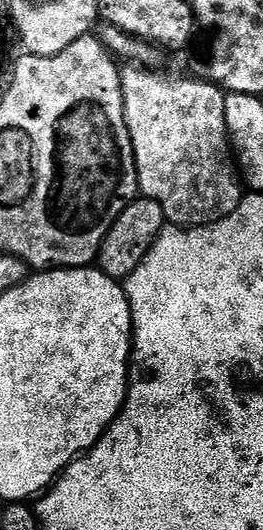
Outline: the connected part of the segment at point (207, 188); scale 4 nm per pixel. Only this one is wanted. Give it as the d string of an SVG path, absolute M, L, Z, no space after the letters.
M144 66L125 68L128 69L119 73L122 115L134 146L140 192L162 206L164 219L172 226L199 226L226 218L241 202L242 180L238 175L238 165L230 155L225 89L197 78L175 80L172 76L159 76L152 72L156 70Z

